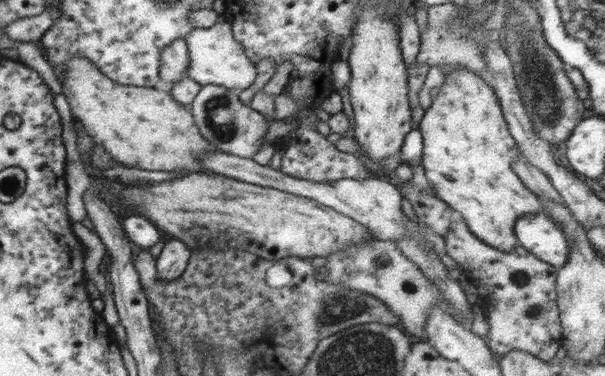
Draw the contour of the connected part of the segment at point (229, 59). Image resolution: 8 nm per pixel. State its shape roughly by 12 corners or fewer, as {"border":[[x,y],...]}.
{"border":[[230,22],[194,28],[184,40],[186,75],[245,90],[257,66]]}

